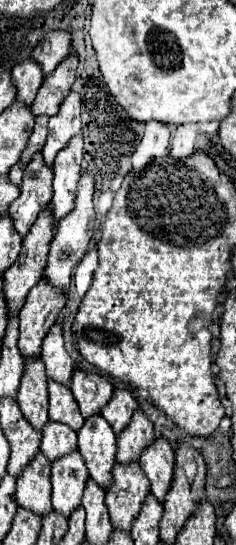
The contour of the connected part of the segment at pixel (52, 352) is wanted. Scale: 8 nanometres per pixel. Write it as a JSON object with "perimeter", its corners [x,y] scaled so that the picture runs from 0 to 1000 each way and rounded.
{"perimeter":[[[237,591],[212,609],[195,613],[178,628],[178,664],[195,668],[195,686],[254,701],[254,705],[297,705],[305,683],[314,683],[314,664],[297,650],[271,639],[271,620],[263,620],[263,594]]]}

